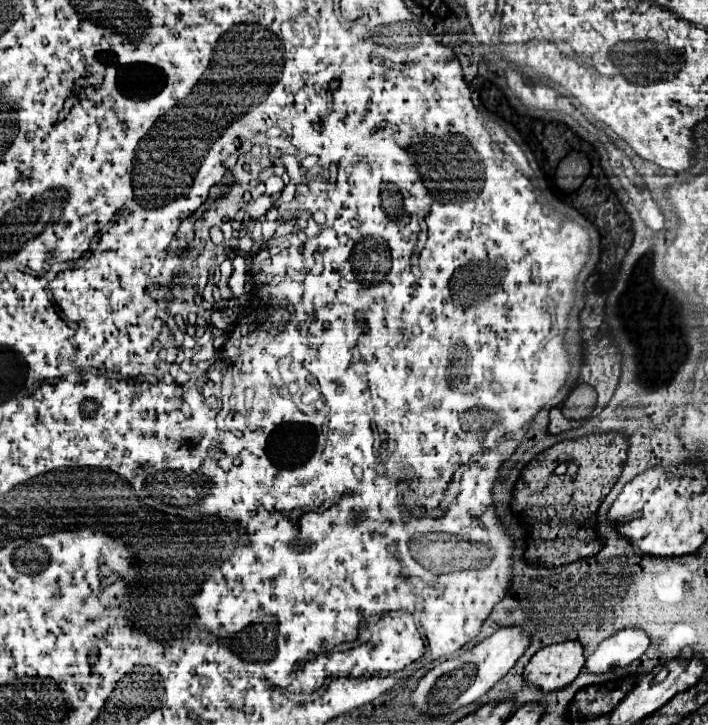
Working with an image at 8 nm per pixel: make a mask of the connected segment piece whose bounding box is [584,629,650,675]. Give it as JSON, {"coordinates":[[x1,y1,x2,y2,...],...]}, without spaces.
{"coordinates":[[622,629,604,639,596,651,586,659,586,669,594,675,606,673,614,667,628,667,648,649,648,637,640,629]]}

